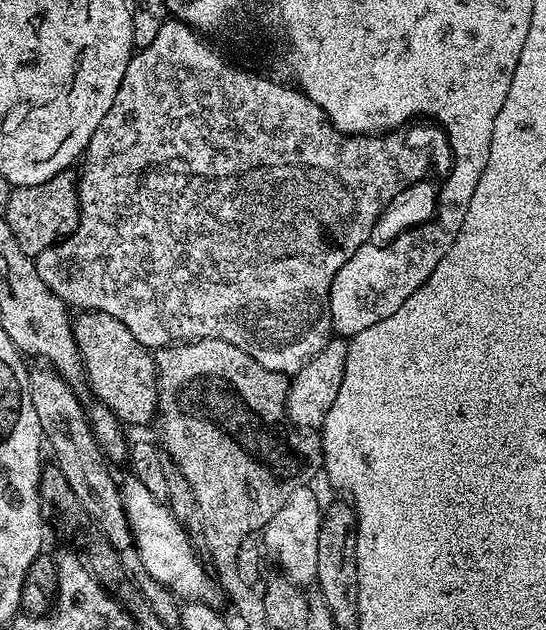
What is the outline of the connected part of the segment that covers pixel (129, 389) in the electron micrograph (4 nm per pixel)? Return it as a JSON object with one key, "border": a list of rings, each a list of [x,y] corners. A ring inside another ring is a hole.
{"border":[[[101,310],[77,313],[72,319],[72,331],[84,360],[86,382],[100,397],[97,399],[109,410],[118,411],[125,423],[142,421],[144,402],[149,408],[156,405],[156,359],[153,351],[141,344],[122,320],[114,320],[114,316]]]}

